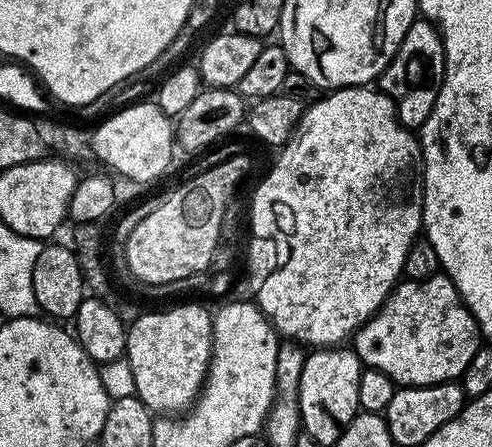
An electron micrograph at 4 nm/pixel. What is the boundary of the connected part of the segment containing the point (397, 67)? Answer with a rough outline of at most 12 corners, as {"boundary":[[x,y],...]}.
{"boundary":[[416,17],[377,79],[406,130],[422,131],[446,67],[438,25]]}

